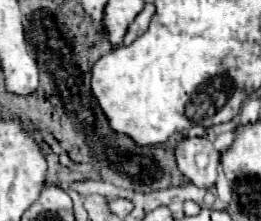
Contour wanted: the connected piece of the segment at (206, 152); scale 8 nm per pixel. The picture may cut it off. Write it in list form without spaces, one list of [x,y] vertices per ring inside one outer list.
[[[204,137],[182,139],[176,147],[180,173],[200,189],[212,189],[218,181],[218,153]]]

